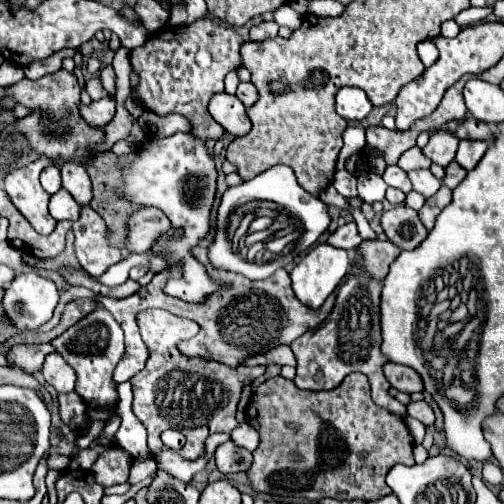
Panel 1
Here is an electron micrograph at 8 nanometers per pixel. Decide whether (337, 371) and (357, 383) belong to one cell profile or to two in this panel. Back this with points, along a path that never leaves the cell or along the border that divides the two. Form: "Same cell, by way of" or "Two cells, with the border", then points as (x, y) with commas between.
Two cells, with the border (293, 380), (296, 386), (306, 390), (333, 390), (351, 373), (365, 374), (369, 380), (372, 400), (384, 410), (389, 410), (397, 417), (403, 418)

